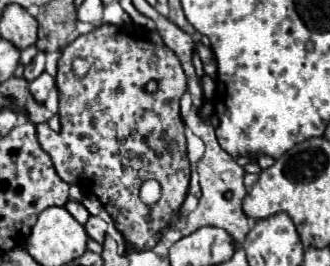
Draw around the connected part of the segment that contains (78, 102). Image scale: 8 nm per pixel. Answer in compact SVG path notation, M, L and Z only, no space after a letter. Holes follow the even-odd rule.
M101 25L87 35L79 35L61 51L55 81L59 89L61 131L55 133L47 123L39 123L39 145L45 153L49 153L63 181L79 185L87 195L95 195L105 211L113 217L125 239L135 249L145 249L147 241L153 239L159 229L179 211L181 203L187 197L191 175L191 163L185 145L185 125L179 115L179 99L187 91L187 79L177 55L173 55L173 51L165 47L163 39L155 31L127 35L115 25ZM75 57L85 57L91 63L85 79L75 79L71 73L71 61ZM149 81L157 81L155 93L145 91L145 85ZM147 179L155 179L163 187L163 195L155 205L145 205L139 199L139 187Z

